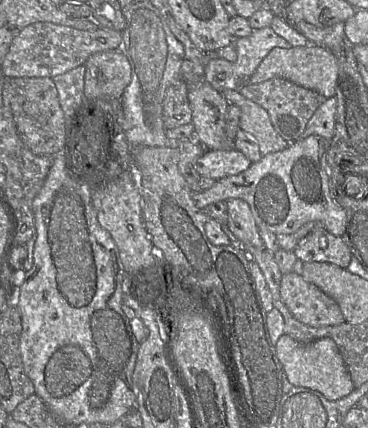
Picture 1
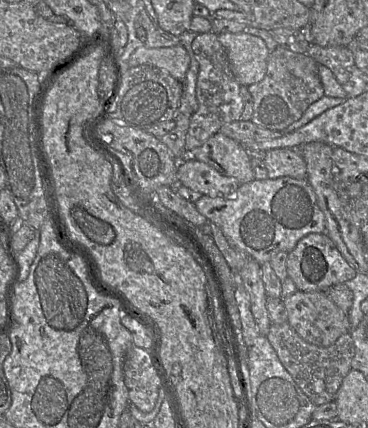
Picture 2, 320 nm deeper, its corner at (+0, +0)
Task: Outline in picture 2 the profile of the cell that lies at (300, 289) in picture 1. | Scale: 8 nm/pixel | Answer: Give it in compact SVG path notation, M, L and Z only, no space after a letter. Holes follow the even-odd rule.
M299 291L283 299L288 323L306 342L319 347L331 346L336 340L350 333L351 326L346 315L325 293L325 291Z

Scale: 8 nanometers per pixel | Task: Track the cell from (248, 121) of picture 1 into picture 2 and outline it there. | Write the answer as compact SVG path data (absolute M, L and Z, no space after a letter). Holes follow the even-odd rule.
M277 148L265 152L263 162L268 171L268 178L291 177L307 178L307 166L298 149Z

